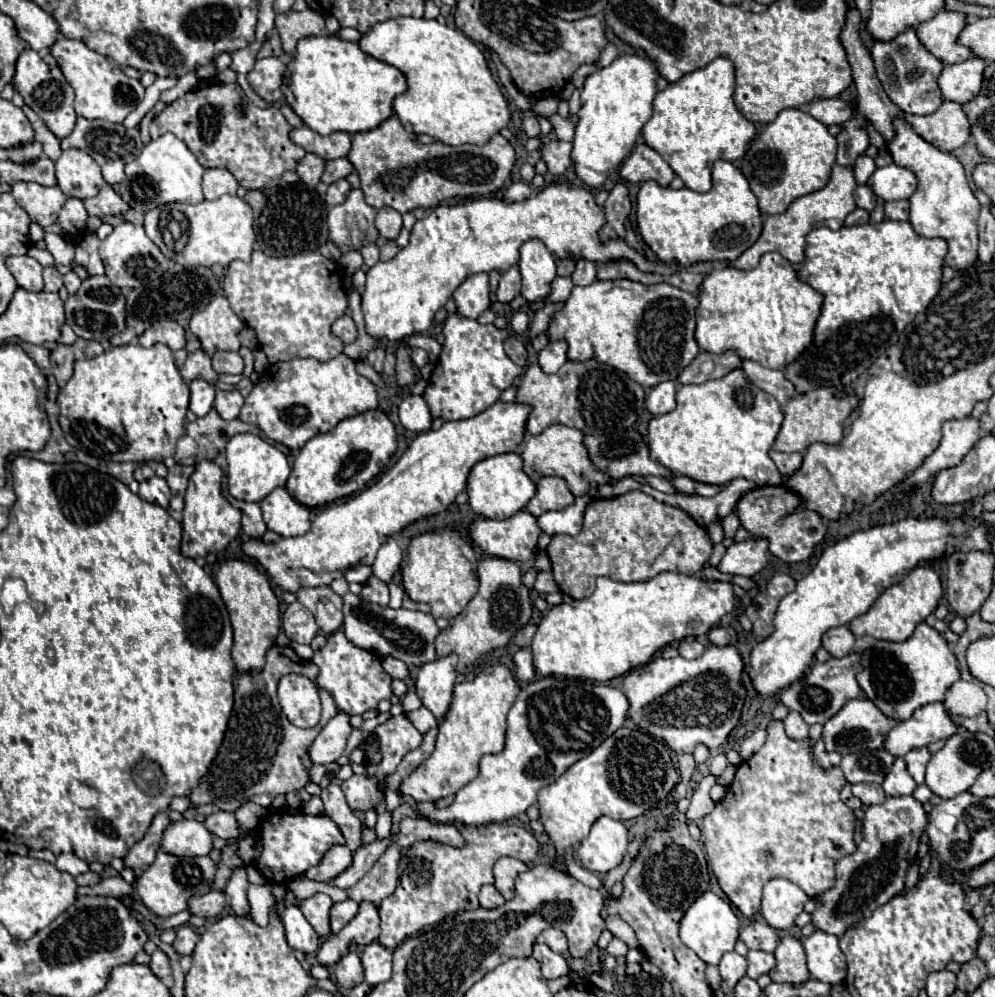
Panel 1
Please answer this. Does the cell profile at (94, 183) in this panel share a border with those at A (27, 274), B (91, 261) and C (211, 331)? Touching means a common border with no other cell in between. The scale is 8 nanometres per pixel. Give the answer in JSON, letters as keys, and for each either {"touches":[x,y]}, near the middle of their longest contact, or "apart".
{"A":"apart","B":"apart","C":"apart"}

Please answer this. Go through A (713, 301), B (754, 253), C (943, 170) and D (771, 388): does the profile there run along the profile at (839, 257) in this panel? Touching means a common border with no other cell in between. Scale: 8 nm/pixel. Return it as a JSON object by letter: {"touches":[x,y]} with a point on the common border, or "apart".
{"A":{"touches":[815,319]},"B":{"touches":[810,232]},"C":{"touches":[931,237]},"D":{"touches":[789,381]}}

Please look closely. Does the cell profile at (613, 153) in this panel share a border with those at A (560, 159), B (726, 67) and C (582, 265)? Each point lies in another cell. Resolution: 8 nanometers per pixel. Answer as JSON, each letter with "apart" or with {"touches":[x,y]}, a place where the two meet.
{"A":{"touches":[570,154]},"B":{"touches":[650,116]},"C":"apart"}

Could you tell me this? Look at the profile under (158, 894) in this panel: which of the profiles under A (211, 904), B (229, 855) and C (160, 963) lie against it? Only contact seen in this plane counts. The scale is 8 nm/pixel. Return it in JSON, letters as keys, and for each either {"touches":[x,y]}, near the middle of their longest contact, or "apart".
{"A":{"touches":[196,895]},"B":{"touches":[214,876]},"C":"apart"}

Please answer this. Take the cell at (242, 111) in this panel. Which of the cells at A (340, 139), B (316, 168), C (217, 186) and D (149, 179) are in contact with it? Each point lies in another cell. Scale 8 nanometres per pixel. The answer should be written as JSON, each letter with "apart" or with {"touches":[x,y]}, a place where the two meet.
{"A":{"touches":[294,142]},"B":{"touches":[300,160]},"C":{"touches":[227,170]},"D":{"touches":[185,144]}}

